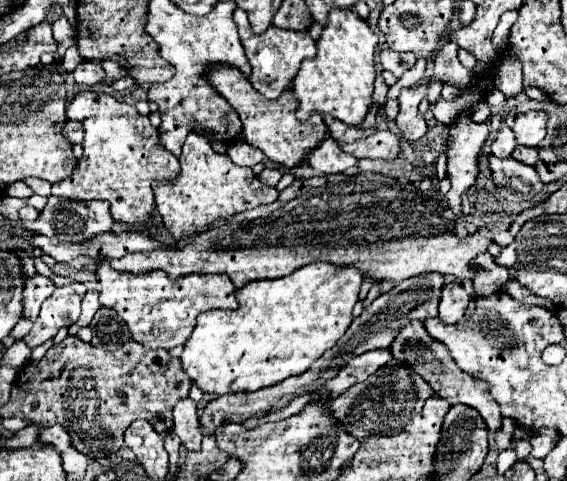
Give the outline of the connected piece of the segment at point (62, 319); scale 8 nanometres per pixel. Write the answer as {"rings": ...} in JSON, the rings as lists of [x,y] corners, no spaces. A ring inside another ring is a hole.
{"rings":[[[57,288],[41,306],[41,314],[35,320],[31,332],[23,338],[29,348],[51,340],[61,328],[69,328],[79,320],[81,298],[73,288]]]}

